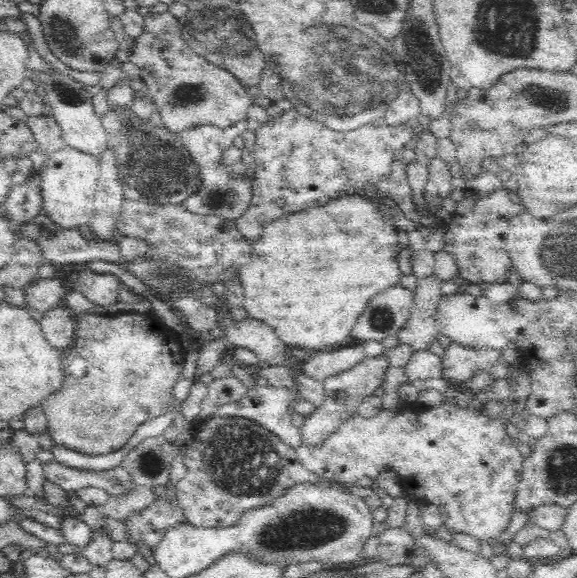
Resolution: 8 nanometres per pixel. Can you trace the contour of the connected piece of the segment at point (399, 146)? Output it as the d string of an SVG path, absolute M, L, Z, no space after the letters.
M293 108L282 115L270 114L268 121L255 131L254 138L254 150L250 156L256 168L255 181L251 181L252 203L250 209L237 219L239 230L251 241L258 239L260 229L274 219L328 203L337 197L339 190L351 187L366 189L374 185L390 172L396 153L402 151L404 145L415 136L410 121L390 124L382 116L352 131L334 131Z

